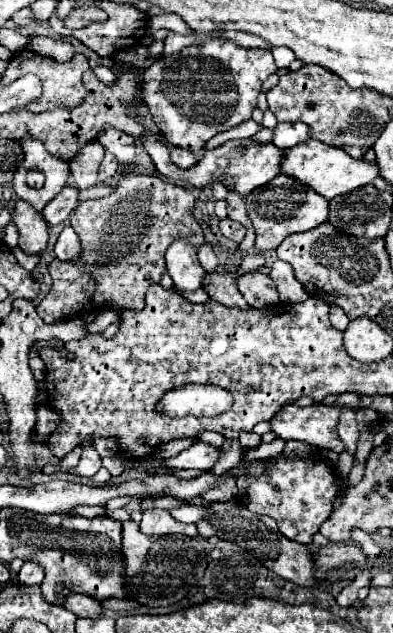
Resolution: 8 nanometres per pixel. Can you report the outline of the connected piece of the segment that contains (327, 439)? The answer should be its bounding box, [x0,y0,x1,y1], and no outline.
[271,393,359,453]

